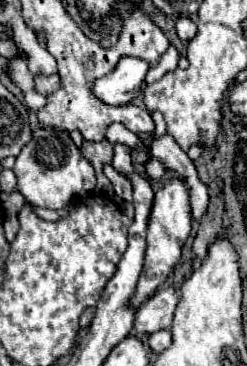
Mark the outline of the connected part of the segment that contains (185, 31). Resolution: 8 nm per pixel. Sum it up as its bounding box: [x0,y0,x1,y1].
[176,18,196,42]

